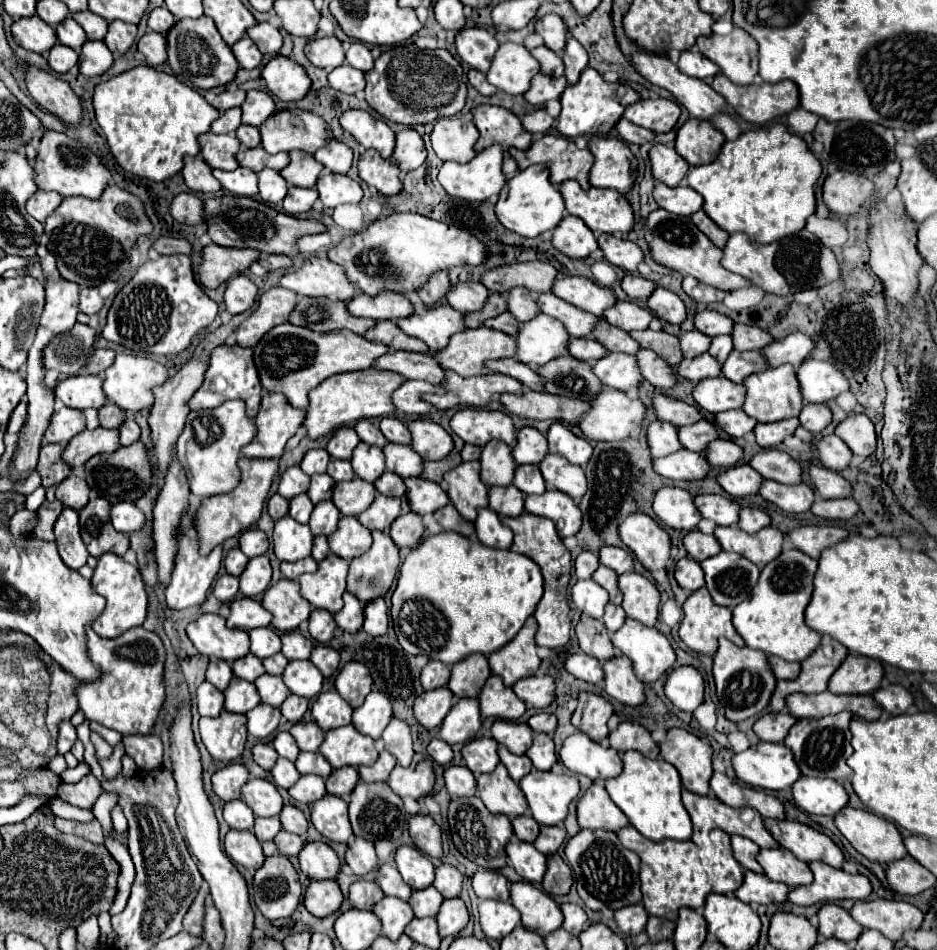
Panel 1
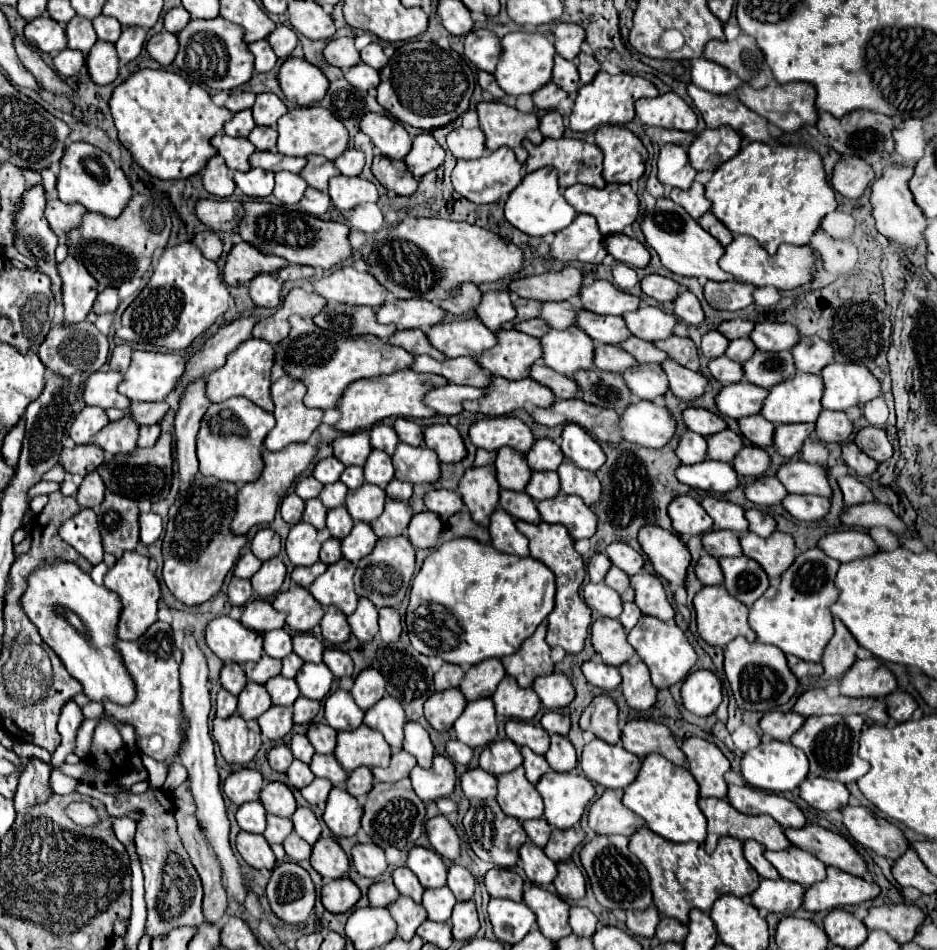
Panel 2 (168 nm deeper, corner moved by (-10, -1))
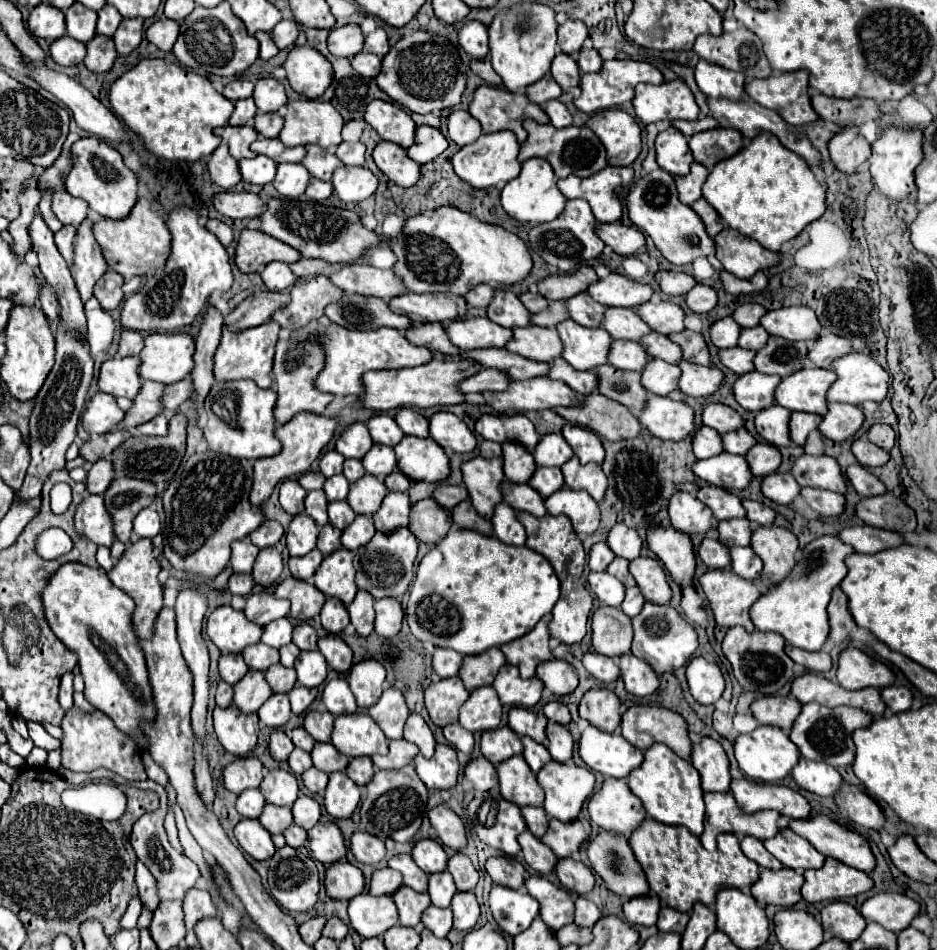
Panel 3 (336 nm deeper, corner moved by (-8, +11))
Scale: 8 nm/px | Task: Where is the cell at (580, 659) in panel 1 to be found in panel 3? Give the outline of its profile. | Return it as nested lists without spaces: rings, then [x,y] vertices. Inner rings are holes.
[[[589,650],[583,656],[583,666],[587,668],[587,672],[601,680],[601,682],[615,682],[619,678],[619,666],[615,664],[613,658],[607,658],[603,654],[597,654],[593,650]]]

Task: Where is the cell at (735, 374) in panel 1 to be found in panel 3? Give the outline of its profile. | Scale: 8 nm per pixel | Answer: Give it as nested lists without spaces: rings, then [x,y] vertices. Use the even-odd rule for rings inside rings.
[[[771,336],[767,346],[755,356],[755,368],[763,374],[777,374],[781,378],[799,372],[807,360],[807,344],[791,342]]]

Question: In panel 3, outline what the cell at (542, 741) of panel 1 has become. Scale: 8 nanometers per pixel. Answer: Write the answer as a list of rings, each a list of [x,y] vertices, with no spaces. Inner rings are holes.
[[[549,722],[547,726],[547,750],[551,752],[555,762],[569,762],[573,754],[573,738],[569,730],[557,722]]]

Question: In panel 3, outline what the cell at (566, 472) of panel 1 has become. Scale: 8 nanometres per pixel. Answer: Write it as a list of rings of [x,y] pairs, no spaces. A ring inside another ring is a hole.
[[[575,456],[561,466],[565,484],[571,490],[585,490],[593,496],[595,502],[601,502],[607,490],[607,476],[599,464],[581,464]]]

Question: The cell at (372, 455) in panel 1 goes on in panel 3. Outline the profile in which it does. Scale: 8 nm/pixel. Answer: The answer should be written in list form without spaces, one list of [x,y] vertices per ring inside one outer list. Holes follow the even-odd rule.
[[[375,444],[363,458],[363,466],[369,474],[377,476],[377,478],[385,478],[387,474],[391,474],[397,464],[395,464],[395,452],[391,446],[383,446],[383,444]]]

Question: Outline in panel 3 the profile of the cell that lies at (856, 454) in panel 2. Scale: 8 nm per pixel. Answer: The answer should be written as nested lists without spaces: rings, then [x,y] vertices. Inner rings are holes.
[[[857,438],[853,442],[853,454],[857,456],[859,464],[869,468],[869,466],[883,466],[889,462],[889,452],[885,452],[883,448],[871,444],[867,438]]]

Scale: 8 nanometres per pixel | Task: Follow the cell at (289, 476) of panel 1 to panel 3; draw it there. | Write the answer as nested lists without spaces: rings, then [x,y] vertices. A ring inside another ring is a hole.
[[[305,472],[305,474],[301,474],[299,484],[301,484],[307,492],[311,492],[311,490],[321,490],[323,484],[325,484],[325,480],[327,480],[327,478],[325,478],[321,472]]]

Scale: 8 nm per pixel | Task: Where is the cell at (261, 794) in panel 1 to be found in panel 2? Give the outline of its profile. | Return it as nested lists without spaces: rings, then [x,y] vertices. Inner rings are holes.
[[[269,782],[267,786],[263,786],[261,804],[265,806],[265,810],[269,814],[283,816],[283,818],[293,816],[295,808],[297,808],[291,788],[287,784],[283,784],[283,782]]]

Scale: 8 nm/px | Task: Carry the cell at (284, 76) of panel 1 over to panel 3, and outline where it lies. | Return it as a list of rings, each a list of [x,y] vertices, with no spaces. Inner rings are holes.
[[[311,46],[293,48],[283,64],[291,88],[307,98],[321,98],[333,80],[329,60]]]

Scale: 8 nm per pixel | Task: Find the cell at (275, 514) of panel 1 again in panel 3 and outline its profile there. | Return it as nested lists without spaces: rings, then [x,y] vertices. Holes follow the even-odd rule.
[[[285,480],[281,484],[279,502],[281,502],[283,510],[289,512],[291,516],[303,512],[303,500],[305,500],[305,496],[307,496],[307,492],[301,488],[301,484],[297,480]]]

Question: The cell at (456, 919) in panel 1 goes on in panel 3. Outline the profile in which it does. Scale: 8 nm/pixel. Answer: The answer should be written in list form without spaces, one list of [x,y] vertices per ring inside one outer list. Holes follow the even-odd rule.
[[[457,892],[451,902],[453,910],[453,928],[455,930],[471,930],[479,920],[479,904],[473,892]]]

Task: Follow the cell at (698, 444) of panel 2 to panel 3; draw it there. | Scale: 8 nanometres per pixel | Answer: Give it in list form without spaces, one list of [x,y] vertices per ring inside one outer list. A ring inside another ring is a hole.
[[[703,426],[695,432],[693,436],[693,452],[699,460],[703,458],[711,458],[717,456],[721,452],[725,452],[723,444],[721,444],[721,434],[709,426]]]

